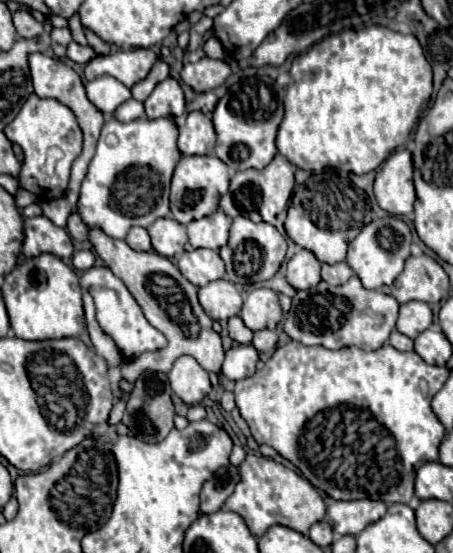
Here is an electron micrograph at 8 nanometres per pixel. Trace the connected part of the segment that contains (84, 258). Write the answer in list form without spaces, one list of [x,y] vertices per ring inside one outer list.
[[[80,250],[73,254],[73,266],[79,270],[87,270],[94,266],[95,256],[91,250]]]

